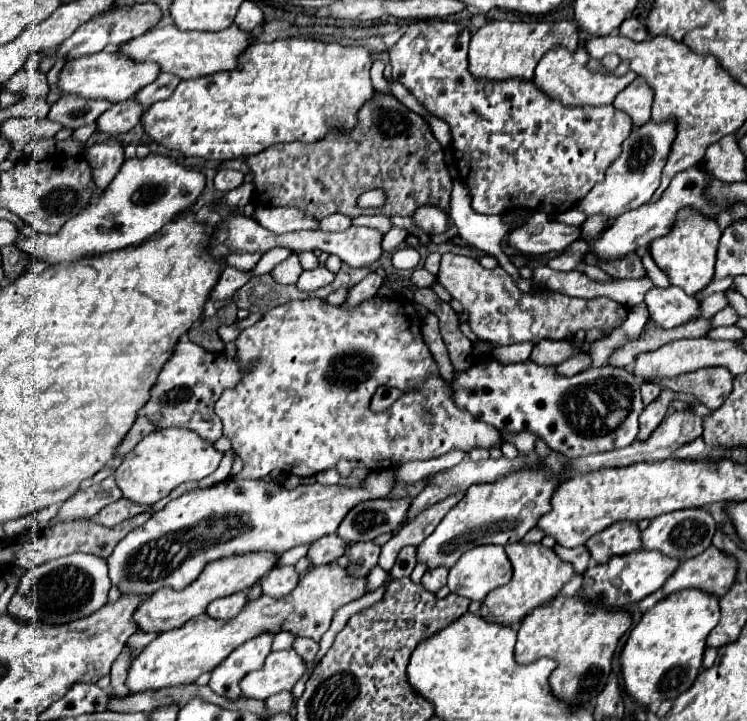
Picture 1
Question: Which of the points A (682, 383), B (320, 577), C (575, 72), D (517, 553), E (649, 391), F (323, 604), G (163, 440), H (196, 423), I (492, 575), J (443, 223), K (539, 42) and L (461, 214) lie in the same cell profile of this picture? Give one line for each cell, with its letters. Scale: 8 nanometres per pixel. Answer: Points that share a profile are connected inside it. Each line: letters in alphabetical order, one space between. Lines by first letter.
A
B F
C
D
E
G
H
I
J
K
L

